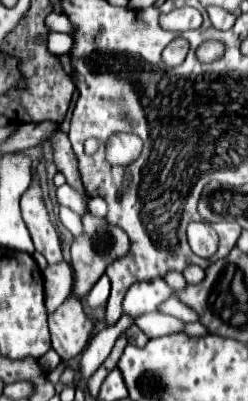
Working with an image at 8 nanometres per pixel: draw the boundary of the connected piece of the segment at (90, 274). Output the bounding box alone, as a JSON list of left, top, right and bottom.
[71,212,129,296]

